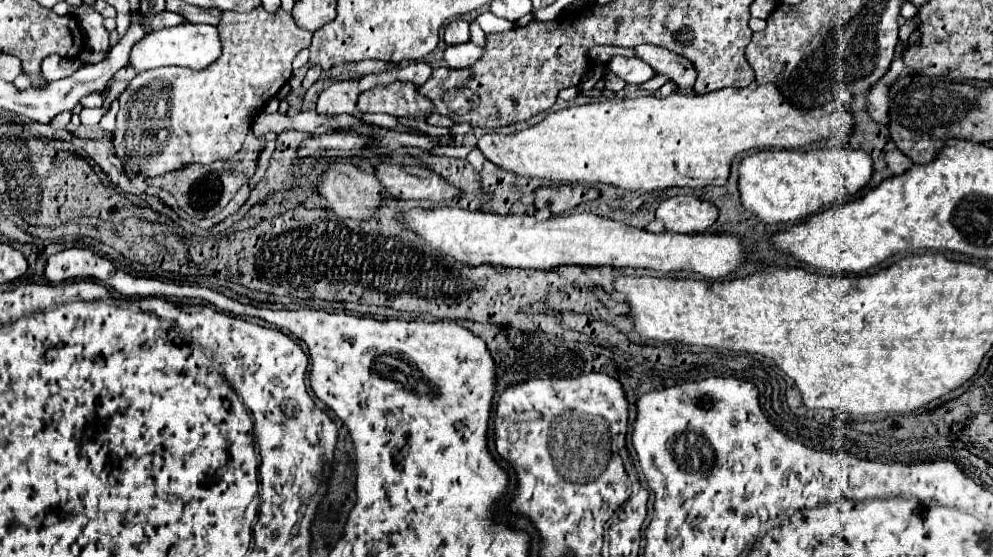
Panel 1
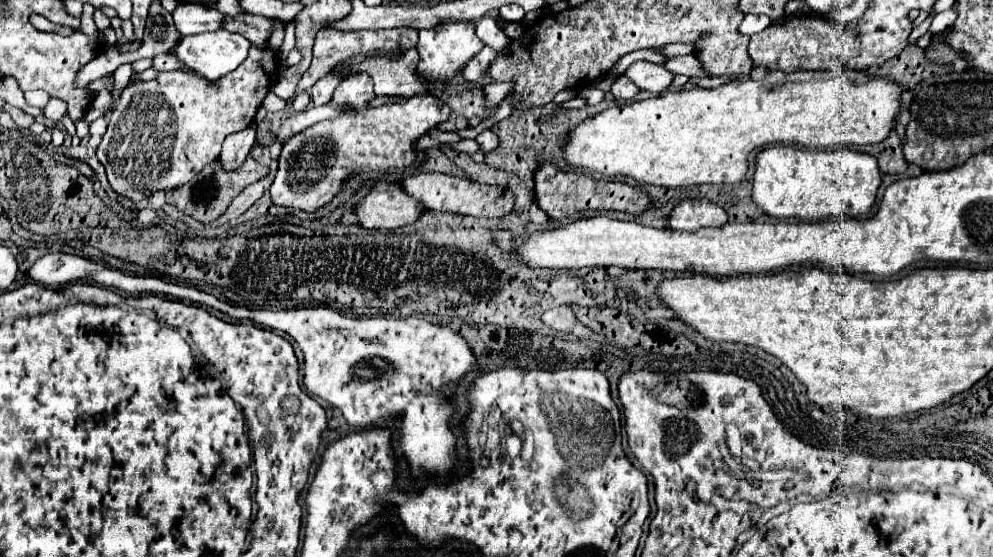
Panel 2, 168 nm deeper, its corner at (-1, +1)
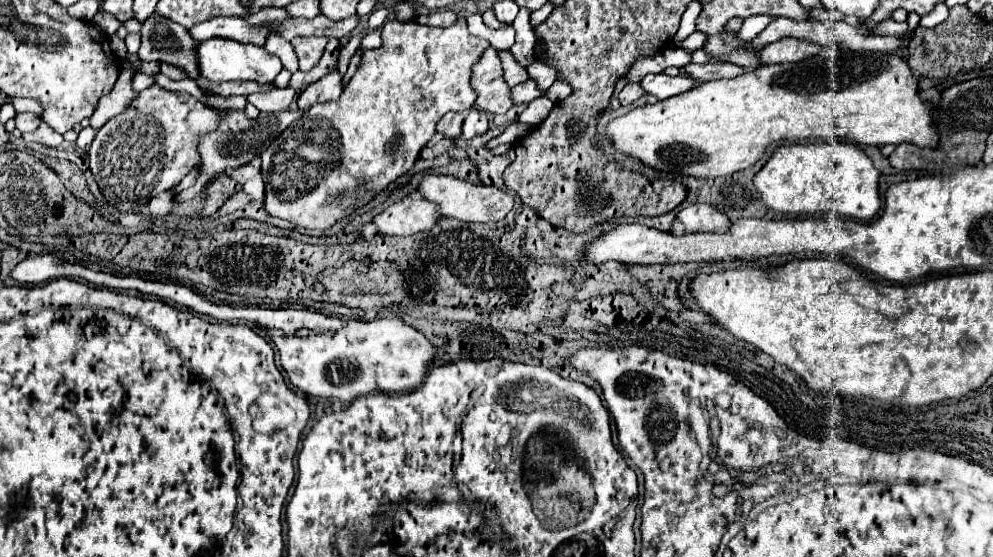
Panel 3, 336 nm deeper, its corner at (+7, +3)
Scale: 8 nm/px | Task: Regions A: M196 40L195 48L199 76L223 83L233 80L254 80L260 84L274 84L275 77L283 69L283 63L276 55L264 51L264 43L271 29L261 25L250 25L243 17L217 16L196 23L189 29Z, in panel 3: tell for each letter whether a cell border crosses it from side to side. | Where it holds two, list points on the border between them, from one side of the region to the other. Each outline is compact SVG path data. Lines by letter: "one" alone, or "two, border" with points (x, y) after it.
A: two, border (197, 42), (212, 36), (221, 36), (262, 46)

